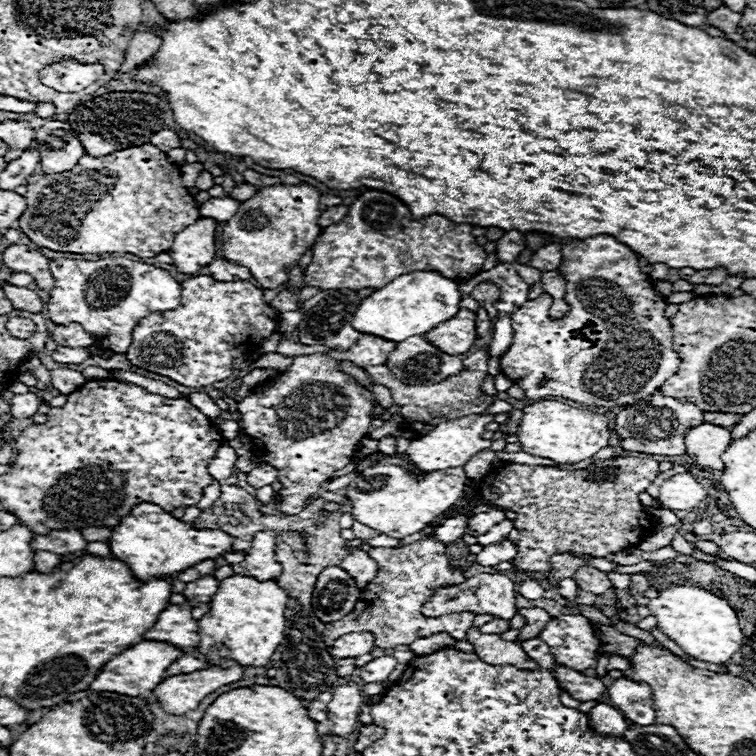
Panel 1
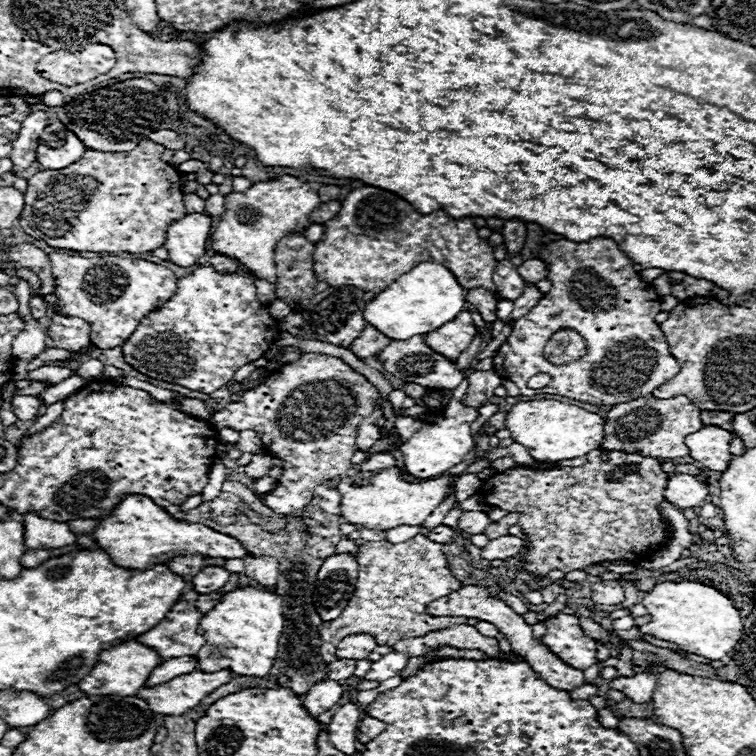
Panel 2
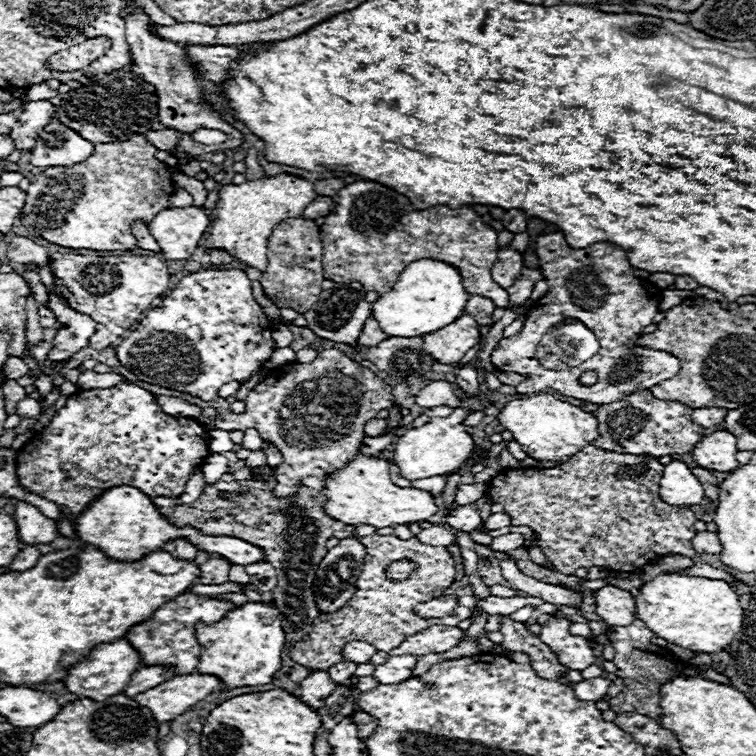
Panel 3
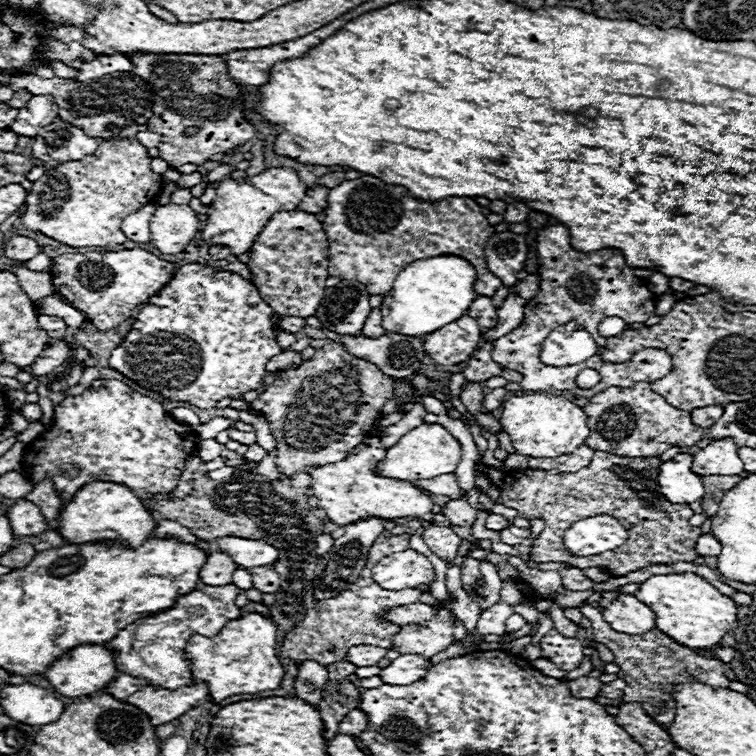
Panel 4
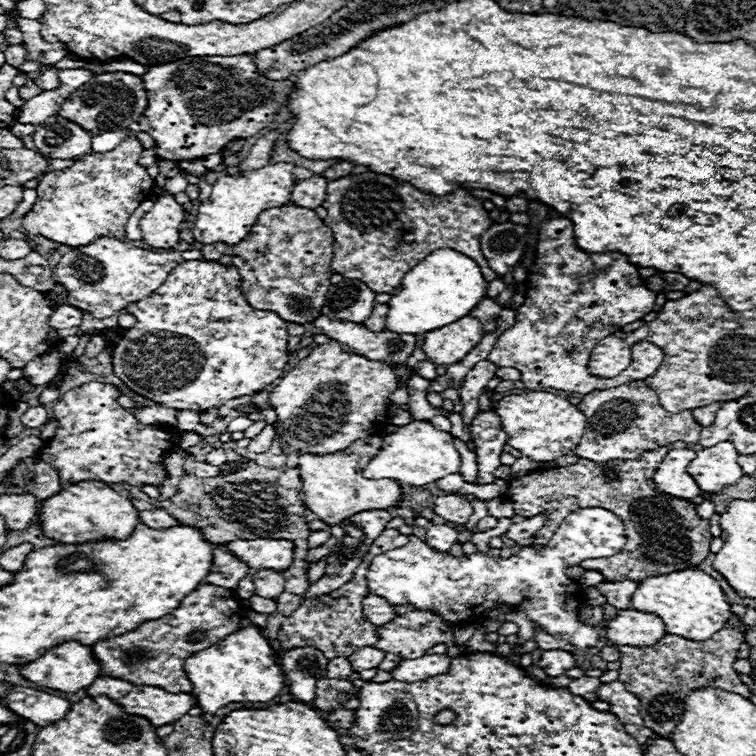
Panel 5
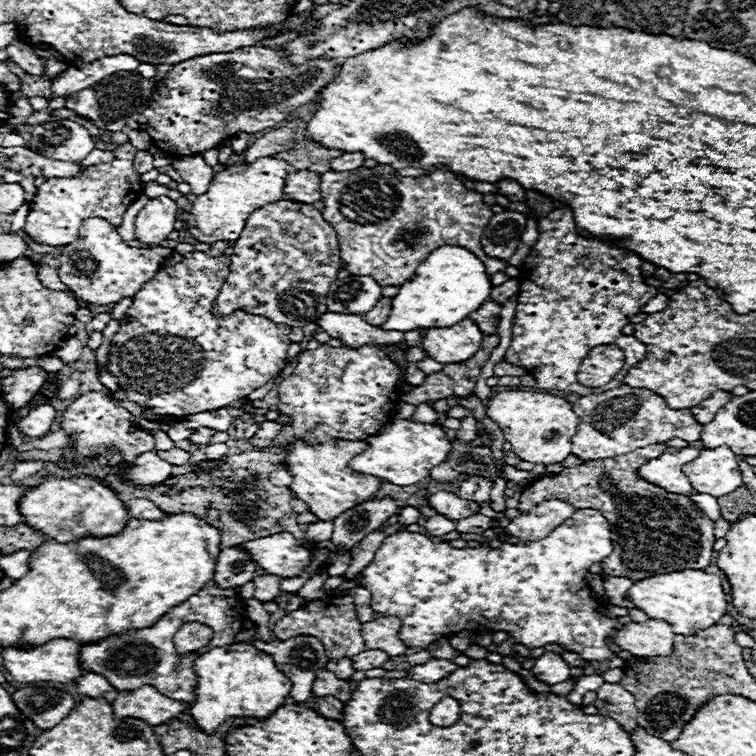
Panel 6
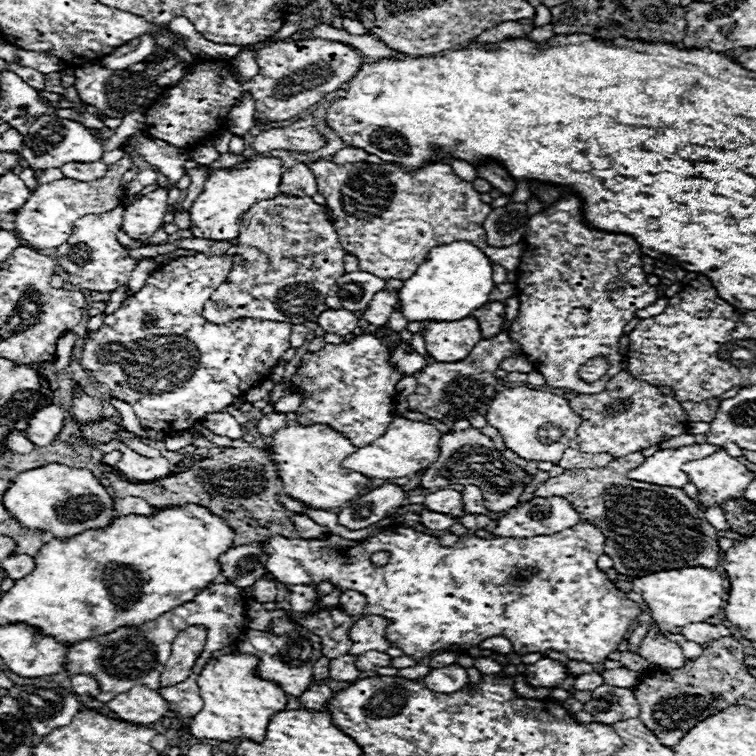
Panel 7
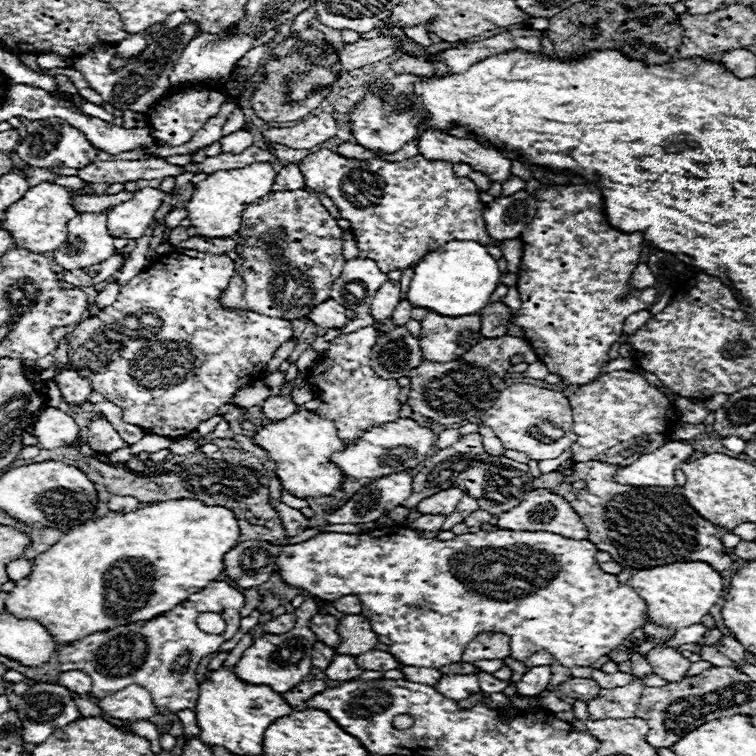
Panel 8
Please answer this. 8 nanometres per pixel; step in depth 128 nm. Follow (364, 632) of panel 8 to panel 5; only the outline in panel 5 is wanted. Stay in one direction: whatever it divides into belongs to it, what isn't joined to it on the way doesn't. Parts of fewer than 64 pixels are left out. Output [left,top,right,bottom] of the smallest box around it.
[374,610,454,658]

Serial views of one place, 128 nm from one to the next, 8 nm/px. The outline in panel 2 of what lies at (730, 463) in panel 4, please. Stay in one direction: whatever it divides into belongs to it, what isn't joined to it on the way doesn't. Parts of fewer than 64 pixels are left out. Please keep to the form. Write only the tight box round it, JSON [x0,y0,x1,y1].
[686,426,732,472]

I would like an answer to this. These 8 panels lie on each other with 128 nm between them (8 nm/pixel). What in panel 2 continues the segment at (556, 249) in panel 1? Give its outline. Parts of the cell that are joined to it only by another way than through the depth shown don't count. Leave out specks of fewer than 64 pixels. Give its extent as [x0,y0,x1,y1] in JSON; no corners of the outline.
[518,258,548,282]

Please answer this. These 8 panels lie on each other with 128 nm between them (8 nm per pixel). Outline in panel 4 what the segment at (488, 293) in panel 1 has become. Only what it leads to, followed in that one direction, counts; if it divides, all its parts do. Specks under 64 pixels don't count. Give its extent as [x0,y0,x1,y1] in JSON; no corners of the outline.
[468,296,496,330]

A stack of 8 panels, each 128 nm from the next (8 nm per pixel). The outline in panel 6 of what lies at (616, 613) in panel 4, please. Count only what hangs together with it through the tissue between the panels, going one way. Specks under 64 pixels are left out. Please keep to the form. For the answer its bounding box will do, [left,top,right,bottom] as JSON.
[612,620,674,656]

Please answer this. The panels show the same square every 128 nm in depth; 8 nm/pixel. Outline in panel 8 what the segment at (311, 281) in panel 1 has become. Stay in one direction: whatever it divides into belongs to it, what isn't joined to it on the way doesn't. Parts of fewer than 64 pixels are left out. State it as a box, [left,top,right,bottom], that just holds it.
[300,148,522,274]

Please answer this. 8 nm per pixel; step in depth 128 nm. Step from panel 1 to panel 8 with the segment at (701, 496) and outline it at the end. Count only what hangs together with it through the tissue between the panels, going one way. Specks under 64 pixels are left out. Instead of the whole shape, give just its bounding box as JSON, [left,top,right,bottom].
[614,442,698,488]

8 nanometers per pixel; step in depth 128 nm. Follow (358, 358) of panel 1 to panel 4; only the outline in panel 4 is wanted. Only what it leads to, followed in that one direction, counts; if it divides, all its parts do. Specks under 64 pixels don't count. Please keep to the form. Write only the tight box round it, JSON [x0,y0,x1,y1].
[362,308,384,338]

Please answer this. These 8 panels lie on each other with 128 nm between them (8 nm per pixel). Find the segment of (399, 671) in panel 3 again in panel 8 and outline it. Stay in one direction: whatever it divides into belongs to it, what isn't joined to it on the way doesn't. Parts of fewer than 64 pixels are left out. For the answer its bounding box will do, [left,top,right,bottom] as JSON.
[434,674,480,700]

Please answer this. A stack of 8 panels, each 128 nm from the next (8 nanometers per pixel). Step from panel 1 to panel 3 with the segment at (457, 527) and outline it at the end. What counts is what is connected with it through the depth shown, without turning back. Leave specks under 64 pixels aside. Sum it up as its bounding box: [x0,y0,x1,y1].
[418,526,454,546]

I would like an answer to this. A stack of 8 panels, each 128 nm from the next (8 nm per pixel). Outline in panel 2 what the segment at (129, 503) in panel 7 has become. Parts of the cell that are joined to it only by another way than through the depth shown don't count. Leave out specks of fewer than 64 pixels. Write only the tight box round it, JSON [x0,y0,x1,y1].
[168,556,204,576]

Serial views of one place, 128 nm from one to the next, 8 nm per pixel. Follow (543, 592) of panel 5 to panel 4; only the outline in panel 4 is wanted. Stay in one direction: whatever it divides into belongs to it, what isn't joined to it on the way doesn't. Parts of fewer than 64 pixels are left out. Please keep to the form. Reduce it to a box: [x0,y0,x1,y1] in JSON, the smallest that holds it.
[372,516,628,590]

